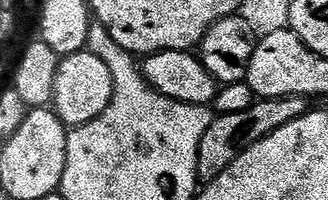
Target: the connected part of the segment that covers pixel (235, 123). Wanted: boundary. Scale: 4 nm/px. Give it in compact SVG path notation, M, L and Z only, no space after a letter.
M269 97L256 99L246 111L219 114L210 123L206 135L202 135L202 143L198 147L197 178L204 183L218 179L218 175L222 175L222 171L226 171L226 167L234 163L241 149L248 149L266 135L278 131L278 127L303 117L309 109L310 101L306 97Z

